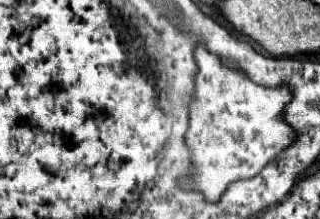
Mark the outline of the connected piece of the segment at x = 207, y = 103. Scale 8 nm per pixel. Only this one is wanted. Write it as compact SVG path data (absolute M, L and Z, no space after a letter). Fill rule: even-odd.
M204 44L194 48L198 74L194 78L194 100L190 102L190 128L186 144L192 152L190 174L180 178L180 188L204 194L208 202L220 200L228 184L256 176L284 148L296 140L296 130L284 120L284 106L292 100L288 86L264 88L224 66L218 54L208 52ZM246 90L246 92L244 92Z

